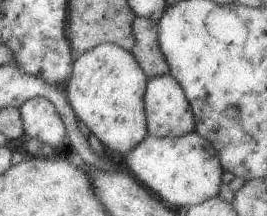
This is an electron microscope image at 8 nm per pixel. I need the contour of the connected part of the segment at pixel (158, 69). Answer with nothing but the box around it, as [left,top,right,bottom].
[131,16,170,78]

